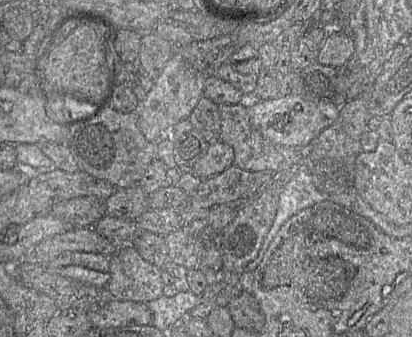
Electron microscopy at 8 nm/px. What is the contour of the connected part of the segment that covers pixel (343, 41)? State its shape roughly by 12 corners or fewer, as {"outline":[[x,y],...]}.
{"outline":[[332,29],[317,62],[345,67],[355,55],[347,30]]}

